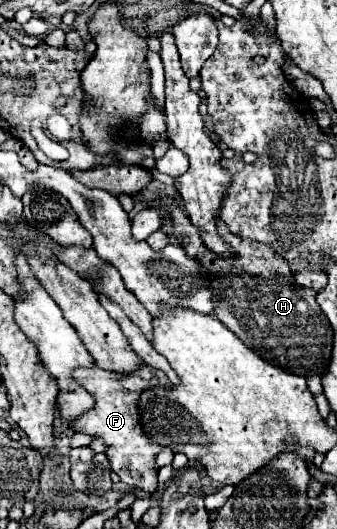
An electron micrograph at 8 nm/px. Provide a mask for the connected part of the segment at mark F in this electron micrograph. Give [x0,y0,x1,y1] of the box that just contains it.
[74,367,172,493]

